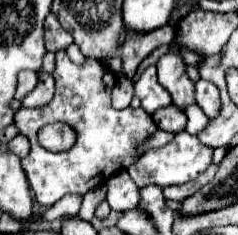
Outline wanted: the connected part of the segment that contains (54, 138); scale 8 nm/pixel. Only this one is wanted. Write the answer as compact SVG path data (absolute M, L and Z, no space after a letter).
M51 123L39 131L39 143L51 152L69 150L75 144L76 137L75 131L67 123Z

